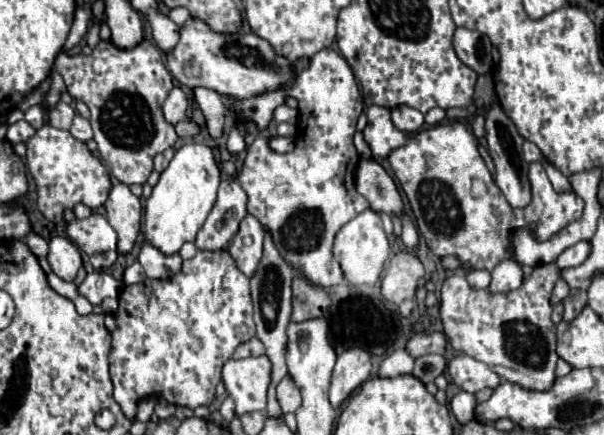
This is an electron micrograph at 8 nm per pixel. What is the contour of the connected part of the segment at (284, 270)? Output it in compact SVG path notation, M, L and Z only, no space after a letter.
M267 232L265 246L263 246L263 258L259 262L255 276L251 278L251 296L253 296L253 316L255 316L255 324L257 324L257 338L265 344L267 356L273 364L273 376L271 376L271 388L269 388L269 400L267 400L267 414L269 416L281 416L281 408L275 398L275 386L283 380L283 376L287 376L287 366L285 366L287 334L285 334L285 328L287 328L289 316L291 316L291 280L293 280L293 268L279 256L279 252L273 246L273 240Z

